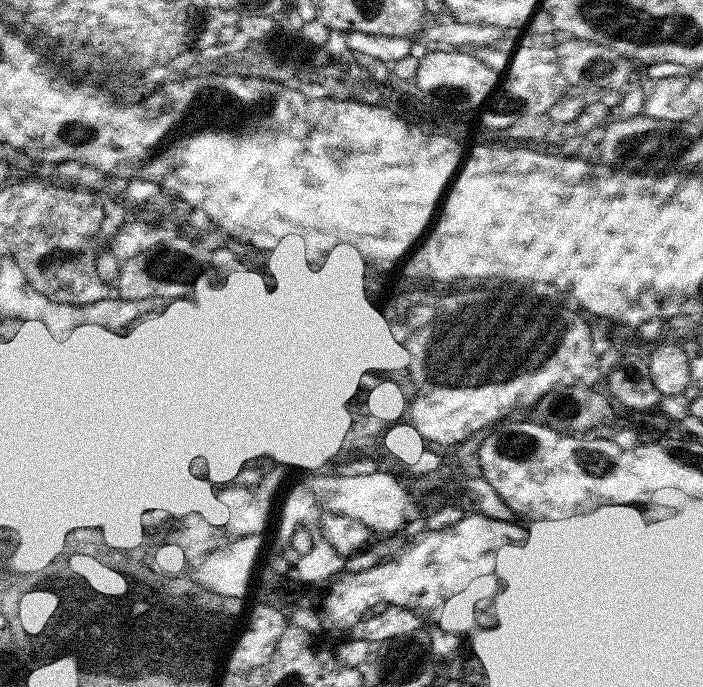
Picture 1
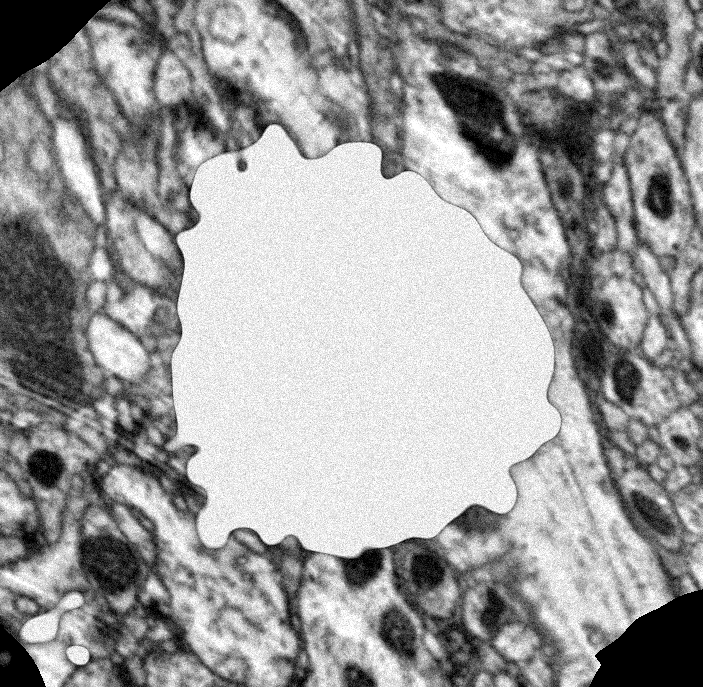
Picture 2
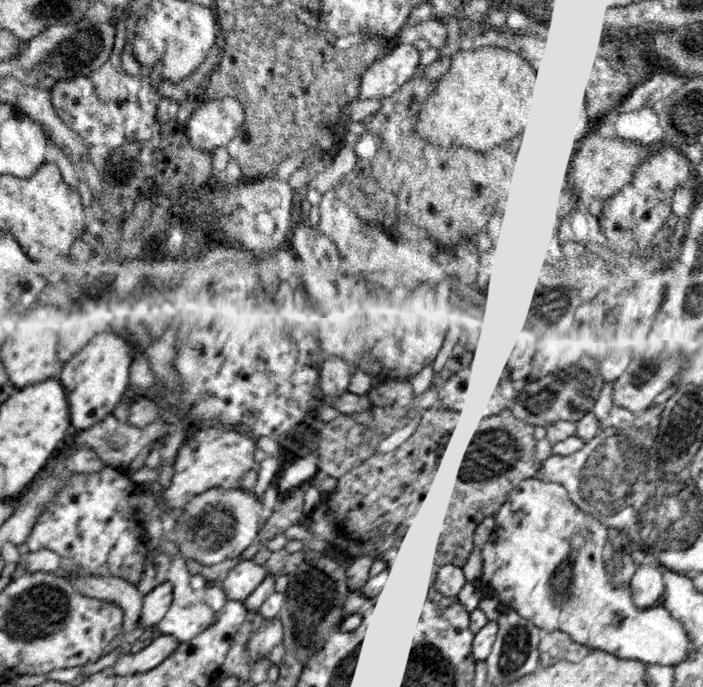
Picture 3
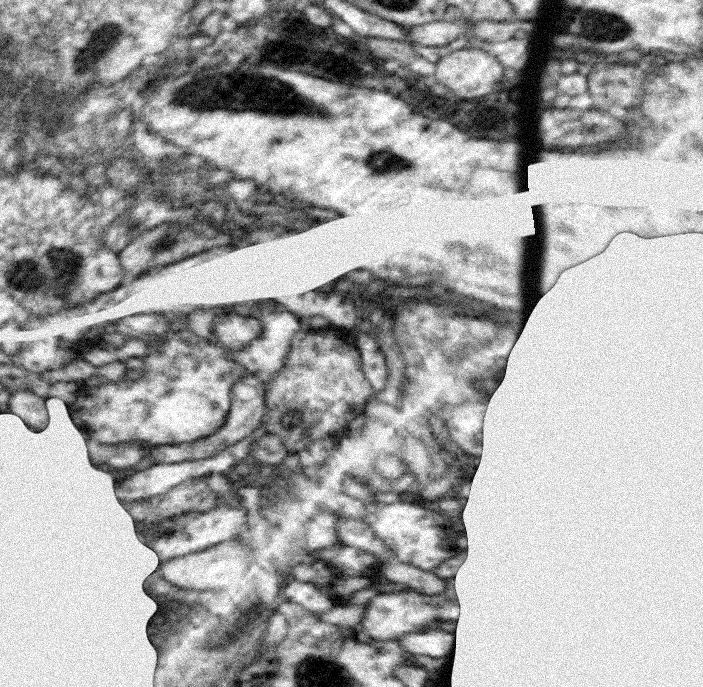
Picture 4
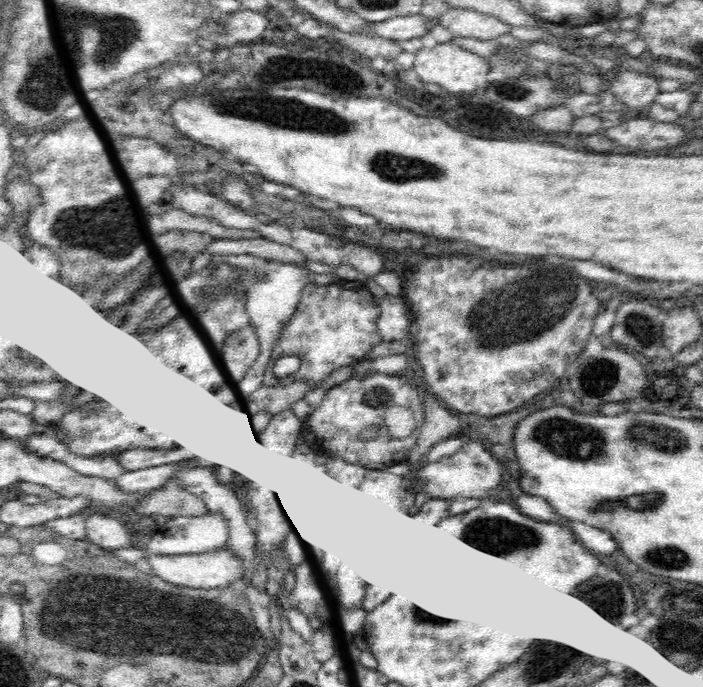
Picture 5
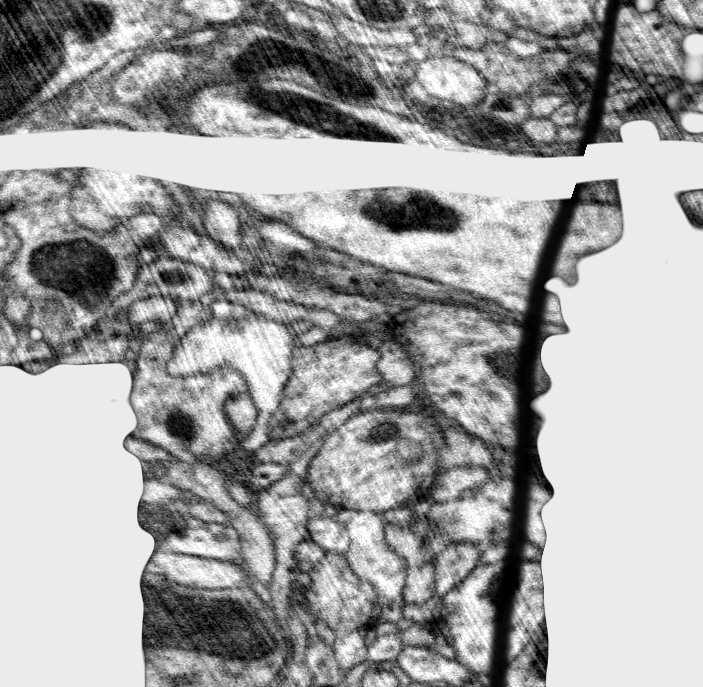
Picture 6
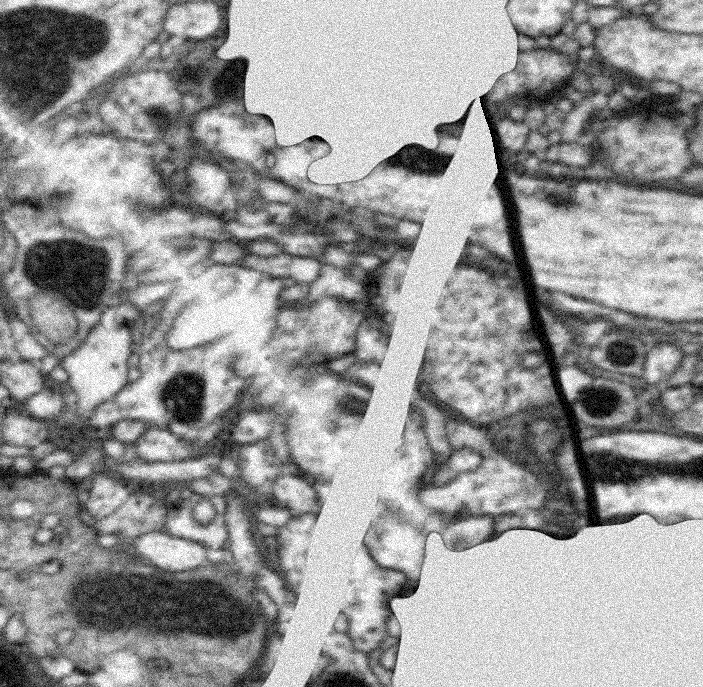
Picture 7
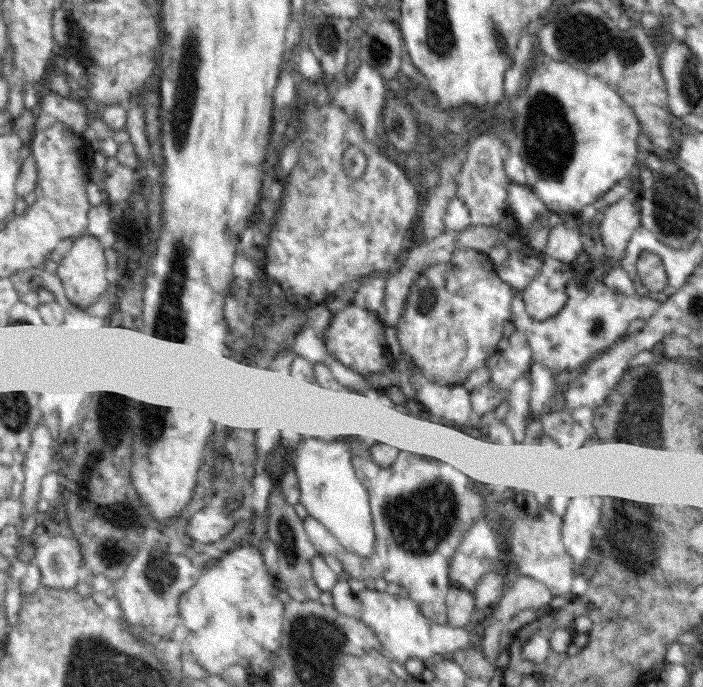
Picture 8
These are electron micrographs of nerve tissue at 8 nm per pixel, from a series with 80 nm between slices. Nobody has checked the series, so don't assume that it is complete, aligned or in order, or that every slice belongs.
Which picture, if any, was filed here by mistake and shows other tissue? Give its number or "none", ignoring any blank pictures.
3

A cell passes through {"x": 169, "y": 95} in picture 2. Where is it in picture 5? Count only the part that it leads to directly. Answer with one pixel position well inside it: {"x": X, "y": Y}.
{"x": 10, "y": 424}

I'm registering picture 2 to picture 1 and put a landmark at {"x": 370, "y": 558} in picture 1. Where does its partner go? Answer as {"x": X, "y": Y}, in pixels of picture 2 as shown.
{"x": 175, "y": 489}

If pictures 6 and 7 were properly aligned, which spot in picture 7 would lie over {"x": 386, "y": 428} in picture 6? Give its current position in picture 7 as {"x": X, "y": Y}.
{"x": 353, "y": 400}

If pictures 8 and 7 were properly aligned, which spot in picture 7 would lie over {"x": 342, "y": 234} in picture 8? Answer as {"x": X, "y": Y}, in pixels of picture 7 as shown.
{"x": 466, "y": 342}

